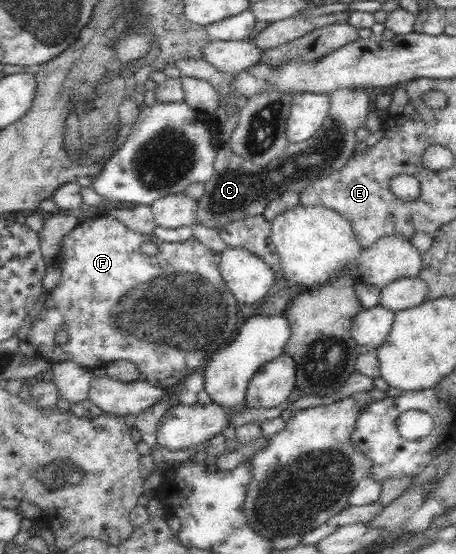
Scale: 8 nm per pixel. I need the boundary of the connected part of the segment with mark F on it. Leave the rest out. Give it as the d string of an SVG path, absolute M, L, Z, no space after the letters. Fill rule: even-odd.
M96 215L94 217L81 218L79 225L69 235L65 235L63 241L61 241L61 251L57 255L56 263L53 264L57 265L59 270L61 270L61 281L47 295L45 309L32 323L26 341L33 347L36 355L45 358L51 365L67 363L67 360L71 360L80 367L85 367L93 372L94 369L106 367L109 363L113 363L113 361L129 360L139 369L140 373L145 375L147 382L163 389L173 386L179 383L183 377L186 378L191 373L205 367L209 361L209 355L225 347L236 336L238 331L237 325L235 325L237 323L237 300L229 292L227 284L221 278L221 273L219 272L220 263L221 255L205 248L193 236L181 243L169 243L156 237L153 232L143 235L130 231L124 223L111 216ZM146 242L155 243L158 246L159 252L151 256L141 253L140 247ZM59 327L64 327L68 333L68 340L64 344L55 343L55 335L57 335Z

